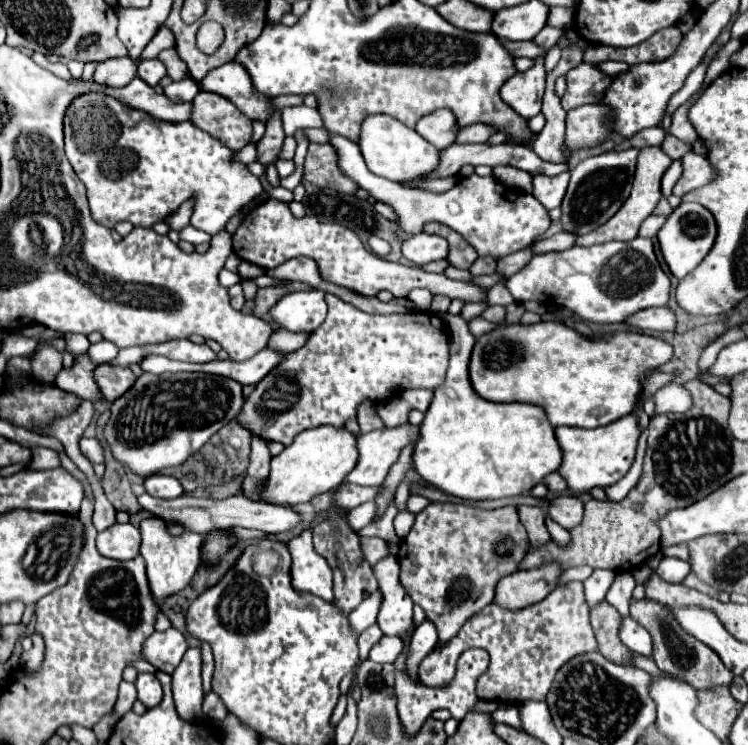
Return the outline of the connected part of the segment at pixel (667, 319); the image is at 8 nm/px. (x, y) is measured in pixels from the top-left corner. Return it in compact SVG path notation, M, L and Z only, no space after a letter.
M668 306L664 308L648 308L640 310L640 314L634 314L626 320L628 324L640 328L640 330L656 330L656 332L676 332L676 314Z

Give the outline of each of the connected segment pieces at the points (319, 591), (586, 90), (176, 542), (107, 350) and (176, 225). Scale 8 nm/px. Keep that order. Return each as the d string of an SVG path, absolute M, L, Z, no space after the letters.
M306 528L302 534L292 538L288 542L288 550L292 554L292 584L296 586L296 590L310 592L332 602L332 570L312 546L312 530Z
M582 62L566 74L566 94L562 96L562 108L572 110L582 104L598 102L612 78L602 74L596 66Z
M160 518L142 520L140 532L142 532L140 554L146 560L150 590L154 594L156 602L162 602L164 598L168 598L168 594L174 594L176 590L182 590L184 586L188 586L192 574L200 566L200 546L204 542L204 536L194 534L194 532L184 532L180 536L172 536L166 528L166 522Z
M102 340L102 342L98 342L98 344L92 344L90 350L88 350L88 354L90 354L92 360L96 360L98 364L104 364L104 362L110 362L112 358L116 358L118 346L112 344L112 342L108 342L108 340Z
M186 200L186 202L184 202L184 206L180 206L176 214L172 214L172 216L168 216L168 218L166 218L166 224L170 224L170 228L172 228L172 230L180 232L184 226L188 226L188 224L190 224L192 206L194 206L194 200Z

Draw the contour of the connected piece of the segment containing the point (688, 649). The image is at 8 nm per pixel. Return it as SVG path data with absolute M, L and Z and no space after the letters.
M630 598L630 616L652 634L652 640L654 640L652 658L662 672L668 672L668 674L688 682L696 690L708 688L708 686L720 686L720 684L728 686L732 682L732 674L728 674L728 668L722 664L720 656L706 644L698 642L694 636L686 634L684 628L676 622L674 614L660 602L648 600L648 598L644 598L644 600Z

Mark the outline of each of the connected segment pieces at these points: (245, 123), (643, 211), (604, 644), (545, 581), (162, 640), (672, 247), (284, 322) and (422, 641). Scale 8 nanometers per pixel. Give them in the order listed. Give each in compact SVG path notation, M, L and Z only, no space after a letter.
M200 90L192 100L190 122L228 148L242 148L252 138L252 120L212 92Z
M662 146L642 148L638 152L636 176L634 176L634 182L632 182L632 194L628 196L624 206L600 230L594 230L592 234L586 234L586 236L578 236L576 238L576 246L590 246L590 244L602 244L602 242L610 242L610 240L632 240L632 238L636 238L642 220L652 214L652 210L656 208L658 200L662 198L660 180L662 180L662 174L666 172L666 168L670 164L672 164L672 158L662 150Z
M600 602L590 610L590 622L598 640L598 652L616 662L616 664L630 664L632 652L624 650L624 644L618 638L620 614L608 602Z
M544 562L544 566L540 564L538 568L510 574L508 578L498 582L494 602L508 610L526 608L544 600L544 596L548 596L556 588L560 576L560 562Z
M168 628L166 632L154 632L148 642L144 642L144 656L150 664L154 664L156 670L172 674L186 648L186 638L176 628Z
M682 202L678 208L674 208L664 226L658 232L658 242L664 254L664 260L670 268L670 272L682 280L688 272L692 272L702 260L704 256L710 252L710 248L714 246L716 240L716 220L712 216L712 212L708 208L704 208L702 204L696 202Z
M322 290L296 292L284 296L274 308L272 318L286 330L314 332L326 318L328 306Z
M426 618L414 632L414 638L410 644L410 654L406 660L407 672L416 682L421 682L418 676L419 664L426 657L426 654L436 646L436 642L438 642L436 626Z

